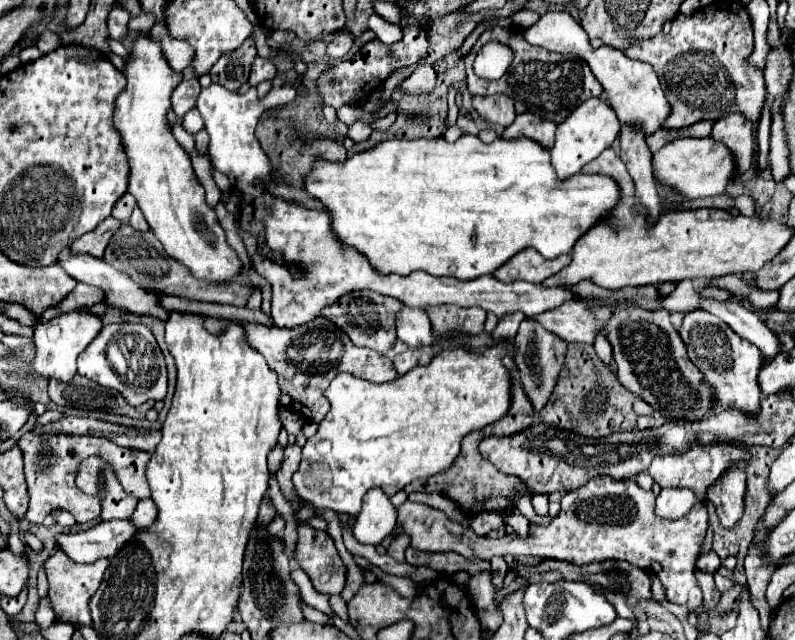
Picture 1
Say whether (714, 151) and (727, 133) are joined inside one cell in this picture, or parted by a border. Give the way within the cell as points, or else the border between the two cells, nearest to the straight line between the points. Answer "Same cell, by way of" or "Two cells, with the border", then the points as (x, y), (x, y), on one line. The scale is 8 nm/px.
Two cells, with the border (711, 136), (715, 141), (723, 143), (732, 152), (733, 161), (736, 162), (735, 179), (728, 184), (725, 194)

